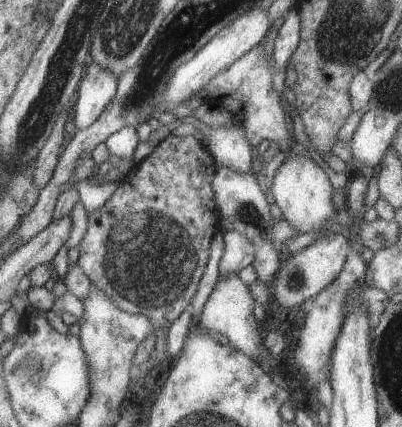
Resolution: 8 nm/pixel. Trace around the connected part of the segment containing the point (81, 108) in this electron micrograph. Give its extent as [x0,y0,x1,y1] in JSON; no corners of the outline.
[73,62,116,129]

